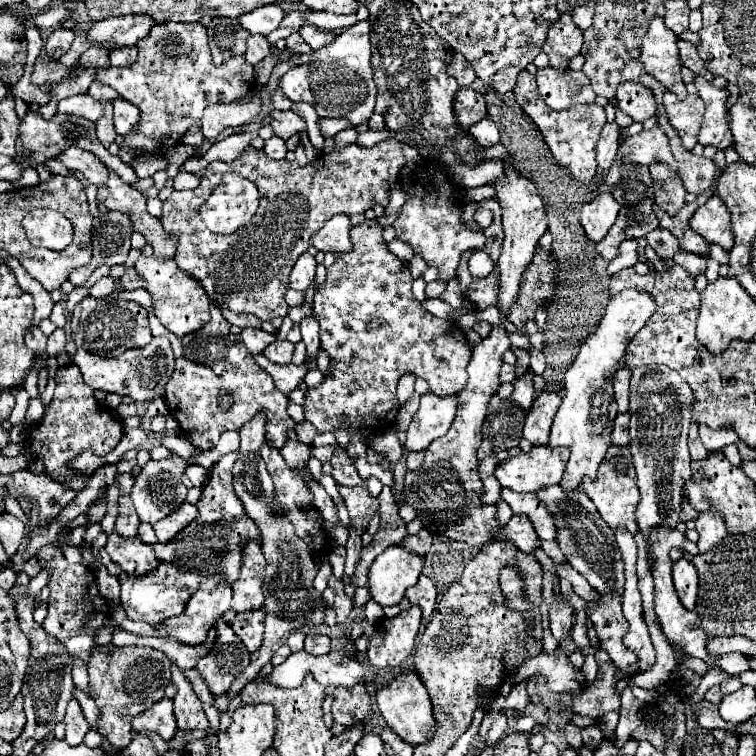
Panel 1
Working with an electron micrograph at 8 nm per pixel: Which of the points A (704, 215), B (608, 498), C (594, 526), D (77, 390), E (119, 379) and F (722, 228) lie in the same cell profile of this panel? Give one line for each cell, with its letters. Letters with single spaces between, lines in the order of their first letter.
A F
B
C
D
E

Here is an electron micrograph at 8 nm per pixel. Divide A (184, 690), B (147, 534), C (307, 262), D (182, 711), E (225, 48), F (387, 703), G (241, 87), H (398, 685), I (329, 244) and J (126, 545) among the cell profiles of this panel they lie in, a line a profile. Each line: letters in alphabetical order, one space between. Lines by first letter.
A D
B
C
E
F H
G
I
J

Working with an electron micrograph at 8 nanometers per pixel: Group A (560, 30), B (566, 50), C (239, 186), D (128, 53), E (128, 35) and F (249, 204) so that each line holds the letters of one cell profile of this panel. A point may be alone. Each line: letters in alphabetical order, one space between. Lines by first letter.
A B
C F
D
E

